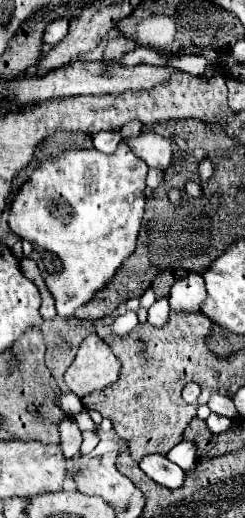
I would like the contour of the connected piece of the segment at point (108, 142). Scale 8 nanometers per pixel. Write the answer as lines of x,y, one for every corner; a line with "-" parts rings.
101,131
101,133
93,135
93,147
107,155
117,149
119,141
121,141
121,135
117,131

